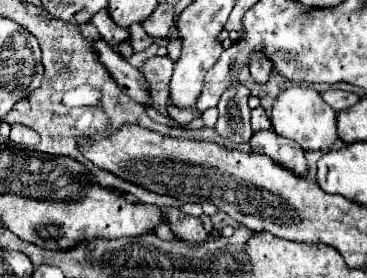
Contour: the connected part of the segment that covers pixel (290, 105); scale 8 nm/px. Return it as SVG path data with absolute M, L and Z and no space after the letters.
M290 87L278 95L272 107L272 125L278 135L298 143L304 151L328 151L338 139L336 111L326 101L322 101L320 93L308 87Z

